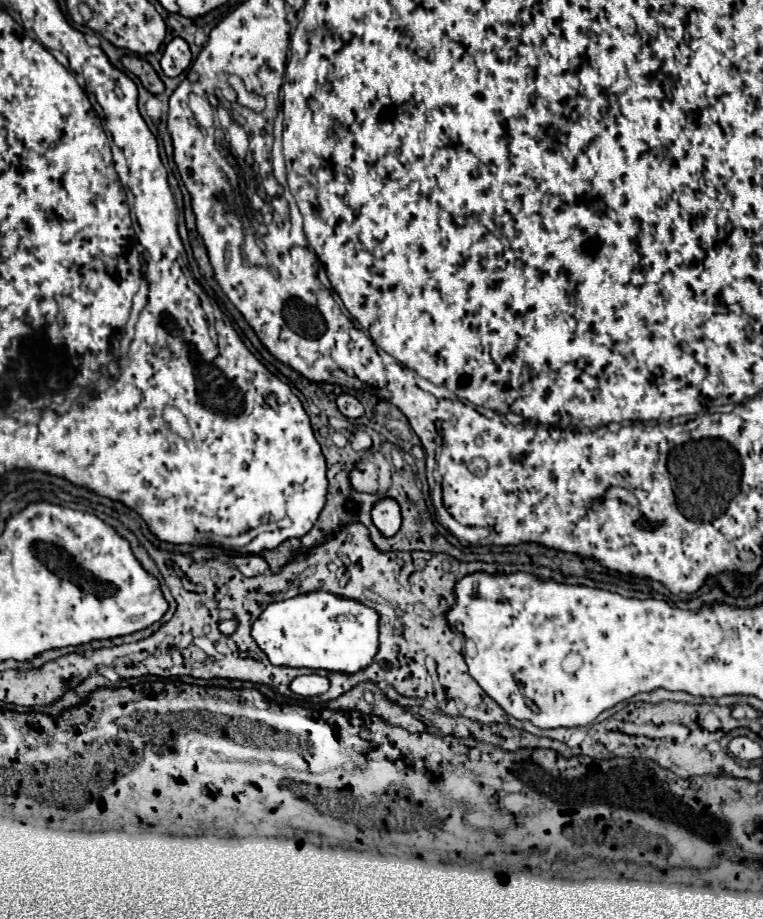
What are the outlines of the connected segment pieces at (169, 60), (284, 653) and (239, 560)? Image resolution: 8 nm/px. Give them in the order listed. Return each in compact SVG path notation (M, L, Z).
M180 37L172 39L166 49L164 49L164 55L162 55L162 71L164 75L168 77L178 77L182 71L186 71L190 67L190 61L192 61L192 55L190 55L190 49L188 49L188 43Z
M312 591L286 601L270 603L252 625L256 645L268 655L272 665L326 669L354 675L370 667L378 641L380 615L376 609L356 601L332 595L328 591Z
M231 555L228 560L234 563L245 577L255 577L269 569L267 562L260 555Z

